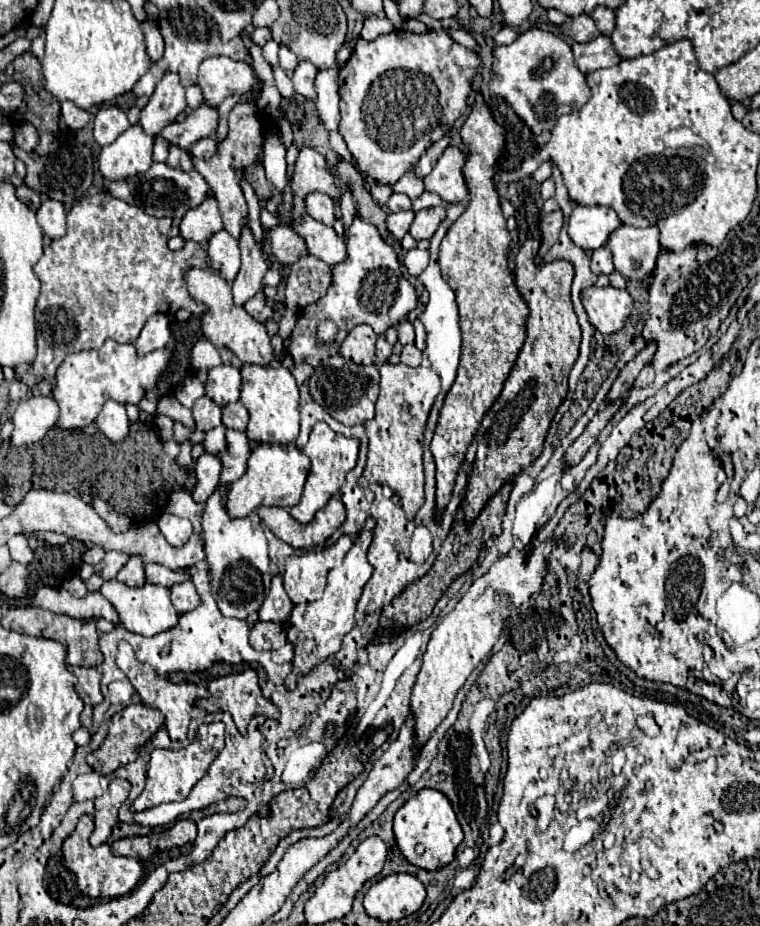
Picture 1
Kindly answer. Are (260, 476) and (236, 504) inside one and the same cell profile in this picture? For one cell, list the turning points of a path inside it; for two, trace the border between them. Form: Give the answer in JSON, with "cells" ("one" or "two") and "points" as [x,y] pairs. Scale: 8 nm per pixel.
{"cells":"one","points":[[252,494]]}

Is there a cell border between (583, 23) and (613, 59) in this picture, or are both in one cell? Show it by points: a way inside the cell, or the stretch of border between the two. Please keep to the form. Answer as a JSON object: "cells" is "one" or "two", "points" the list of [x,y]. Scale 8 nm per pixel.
{"cells":"two","points":[[574,42],[588,43],[589,41],[596,39],[600,34]]}

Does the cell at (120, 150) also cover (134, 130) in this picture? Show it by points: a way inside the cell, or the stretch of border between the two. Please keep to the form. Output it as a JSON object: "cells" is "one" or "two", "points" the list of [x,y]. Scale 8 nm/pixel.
{"cells":"one","points":[[127,140]]}

